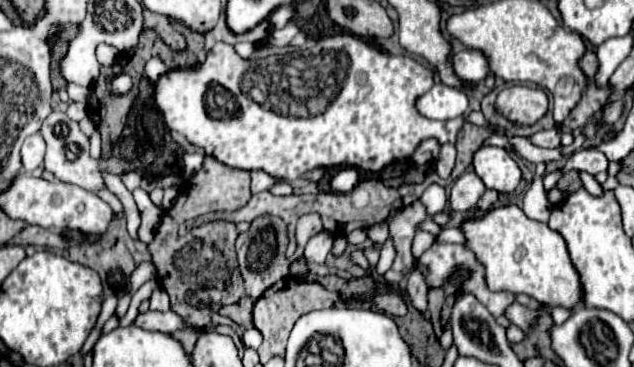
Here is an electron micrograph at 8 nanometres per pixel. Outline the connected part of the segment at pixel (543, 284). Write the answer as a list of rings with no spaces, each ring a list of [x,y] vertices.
[[[516,204],[492,208],[482,216],[464,220],[462,232],[466,248],[474,252],[476,260],[486,270],[490,290],[524,292],[548,308],[564,306],[572,310],[582,306],[580,278],[570,262],[564,238],[544,222],[528,218]]]

